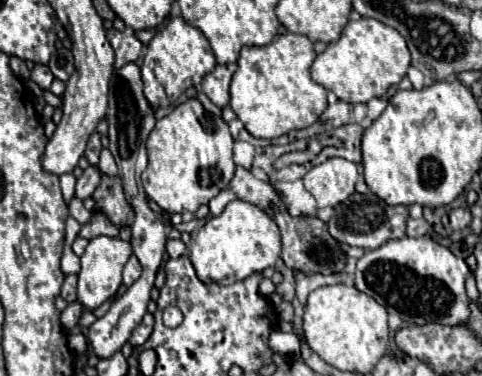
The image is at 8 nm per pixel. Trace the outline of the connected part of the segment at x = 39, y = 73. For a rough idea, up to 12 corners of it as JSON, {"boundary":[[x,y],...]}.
{"boundary":[[36,65],[30,79],[50,89],[54,75],[46,65]]}

